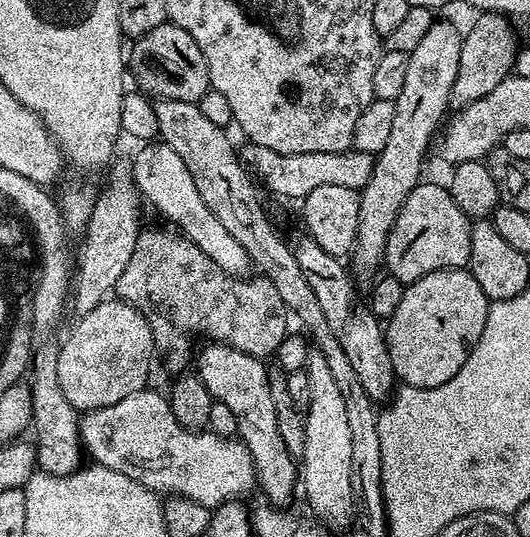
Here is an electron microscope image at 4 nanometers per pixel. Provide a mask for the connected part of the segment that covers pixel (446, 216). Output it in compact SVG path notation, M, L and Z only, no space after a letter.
M417 183L411 194L407 194L407 202L403 202L395 226L391 226L385 247L384 267L388 275L403 285L413 284L435 270L465 268L471 258L473 225L470 217L455 206L448 187L425 183Z

